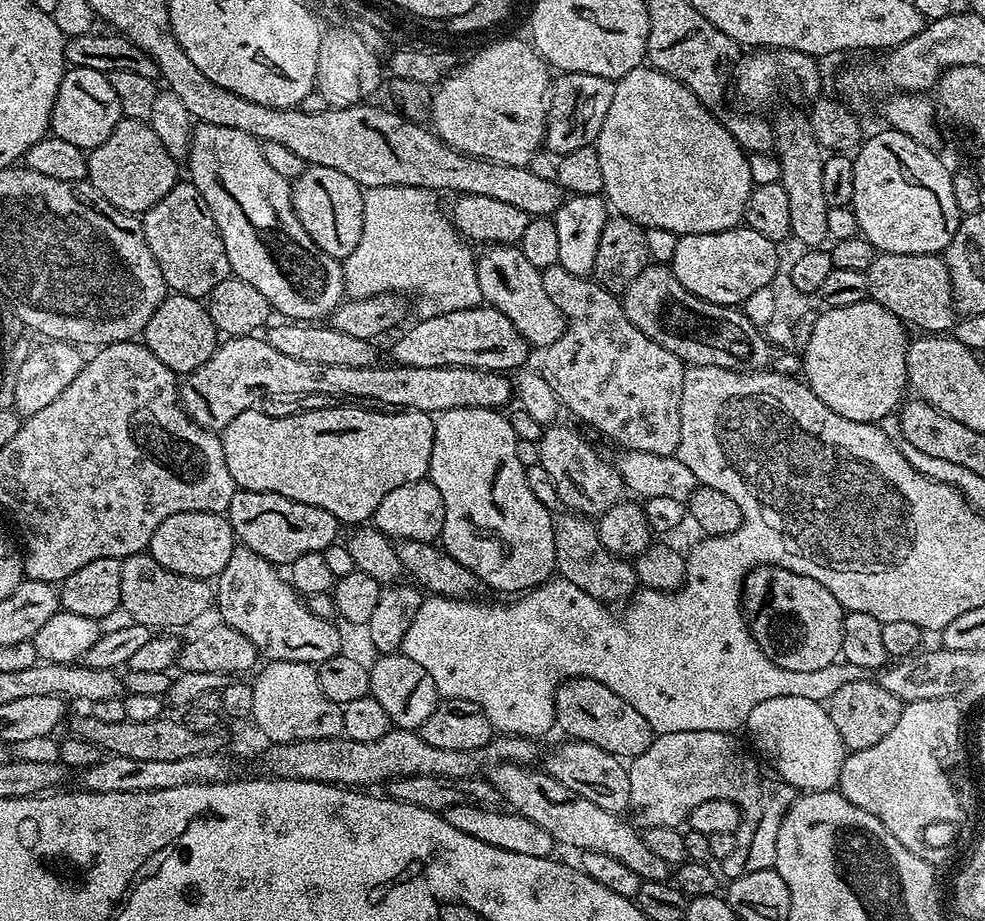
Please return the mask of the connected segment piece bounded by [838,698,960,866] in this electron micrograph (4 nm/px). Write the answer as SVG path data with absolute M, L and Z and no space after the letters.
M949 698L905 704L894 730L886 738L874 742L874 746L866 746L866 750L845 755L838 785L838 791L847 800L866 810L866 814L874 814L910 854L918 854L922 859L932 856L928 863L933 866L940 864L936 858L940 852L920 840L920 828L928 828L932 820L948 821L948 816L956 817L952 791L957 785L936 757L954 755L960 742L960 708L956 703Z

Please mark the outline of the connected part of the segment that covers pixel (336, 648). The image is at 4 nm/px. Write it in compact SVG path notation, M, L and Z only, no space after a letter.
M233 547L230 562L226 562L226 566L214 580L214 604L217 609L220 607L219 619L238 630L238 634L246 634L246 638L254 642L257 653L262 654L265 661L285 660L319 666L326 658L341 655L340 632L335 628L335 623L316 617L300 593L295 592L287 579L276 572L279 572L277 565L254 554L249 548Z

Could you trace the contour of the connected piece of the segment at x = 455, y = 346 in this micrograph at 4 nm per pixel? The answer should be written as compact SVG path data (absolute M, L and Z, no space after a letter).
M477 306L463 308L453 312L437 312L435 316L426 316L417 319L417 324L412 324L392 344L391 359L398 364L406 366L466 366L467 368L480 368L484 372L511 373L525 367L530 353L530 345L526 337L520 333L496 308L491 306Z

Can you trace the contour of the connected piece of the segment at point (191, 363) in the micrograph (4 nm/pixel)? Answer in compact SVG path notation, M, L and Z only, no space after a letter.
M169 294L164 301L150 314L150 322L146 322L142 333L142 343L171 372L187 374L198 370L202 362L206 362L215 354L218 347L218 333L210 318L207 307L195 296Z

